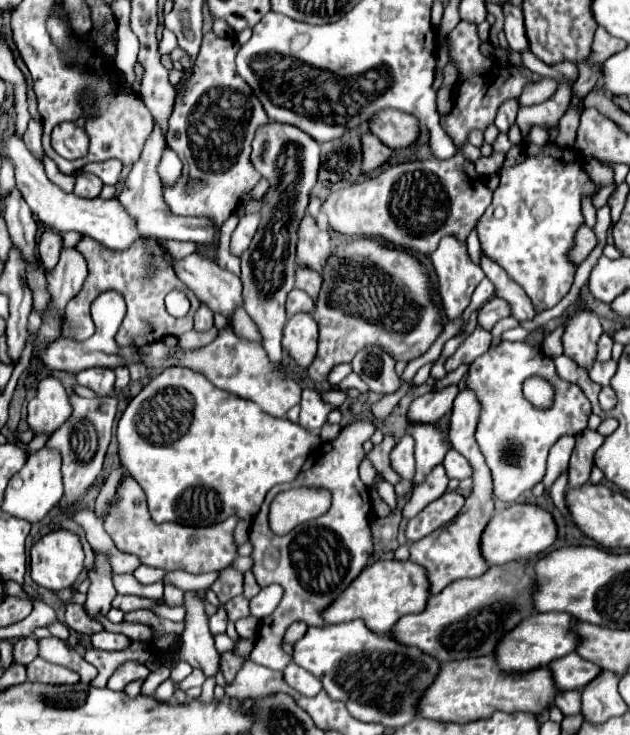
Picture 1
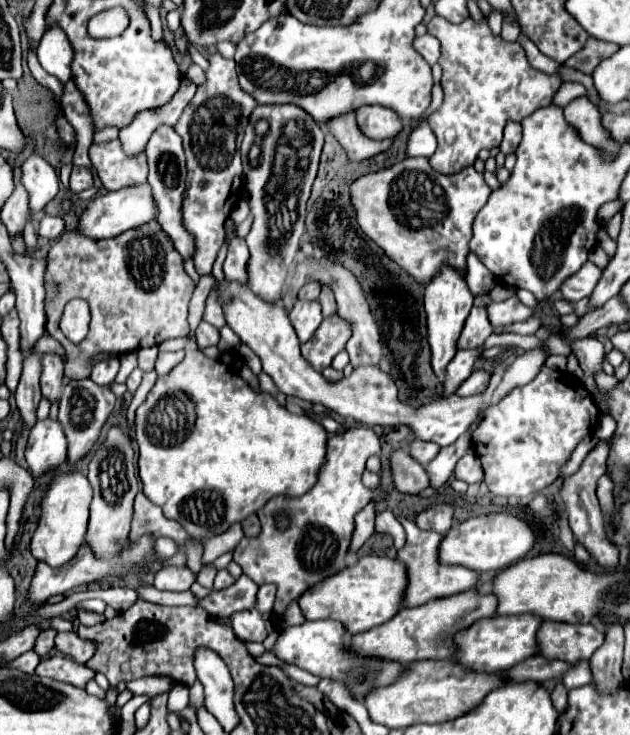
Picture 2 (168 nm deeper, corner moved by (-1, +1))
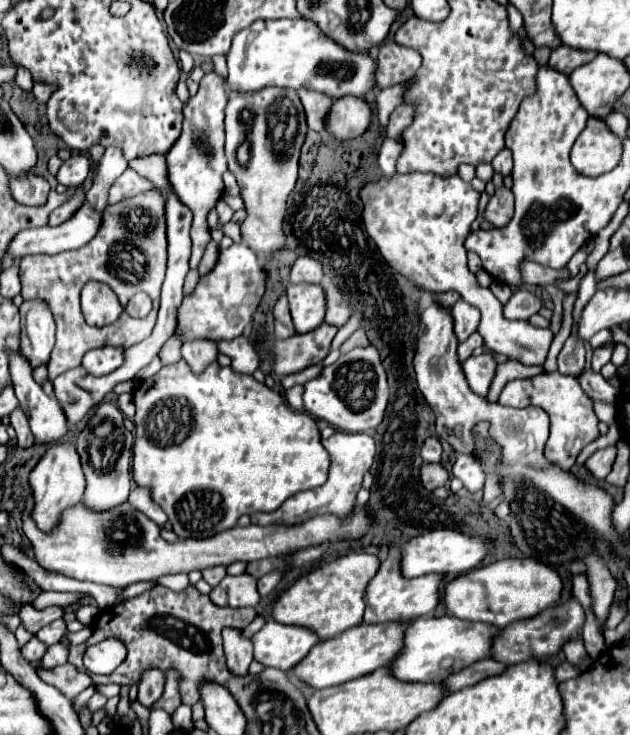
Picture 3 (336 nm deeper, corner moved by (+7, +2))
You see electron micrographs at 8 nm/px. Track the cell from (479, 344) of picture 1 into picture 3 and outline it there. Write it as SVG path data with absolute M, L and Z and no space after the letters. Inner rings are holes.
M458 300L450 310L452 310L452 318L454 318L456 338L460 342L464 342L470 334L474 334L478 330L480 312L474 306L470 306L468 302L464 302L464 300Z

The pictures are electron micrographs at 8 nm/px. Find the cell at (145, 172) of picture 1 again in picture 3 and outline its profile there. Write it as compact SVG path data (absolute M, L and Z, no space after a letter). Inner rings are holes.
M84 202L70 220L66 220L60 226L40 226L40 228L30 228L30 230L22 230L20 234L16 234L16 238L12 240L10 248L8 248L8 256L10 258L24 258L28 254L58 254L64 250L76 250L82 248L84 244L88 244L96 232L100 230L100 222L104 220L102 212L96 212L88 202Z

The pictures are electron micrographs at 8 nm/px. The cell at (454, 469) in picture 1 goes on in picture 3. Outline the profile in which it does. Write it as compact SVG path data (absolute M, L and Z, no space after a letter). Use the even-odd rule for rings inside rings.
M458 454L456 462L452 466L452 476L462 480L464 488L470 492L478 492L484 486L484 472L476 456L470 454Z

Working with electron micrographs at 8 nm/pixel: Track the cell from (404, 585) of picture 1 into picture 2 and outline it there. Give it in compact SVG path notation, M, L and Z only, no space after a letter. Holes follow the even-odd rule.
M366 555L360 557L356 565L344 567L336 575L312 585L298 603L302 615L308 621L316 619L336 619L344 625L348 633L362 633L376 625L386 623L400 611L400 595L404 593L404 563L388 557Z

